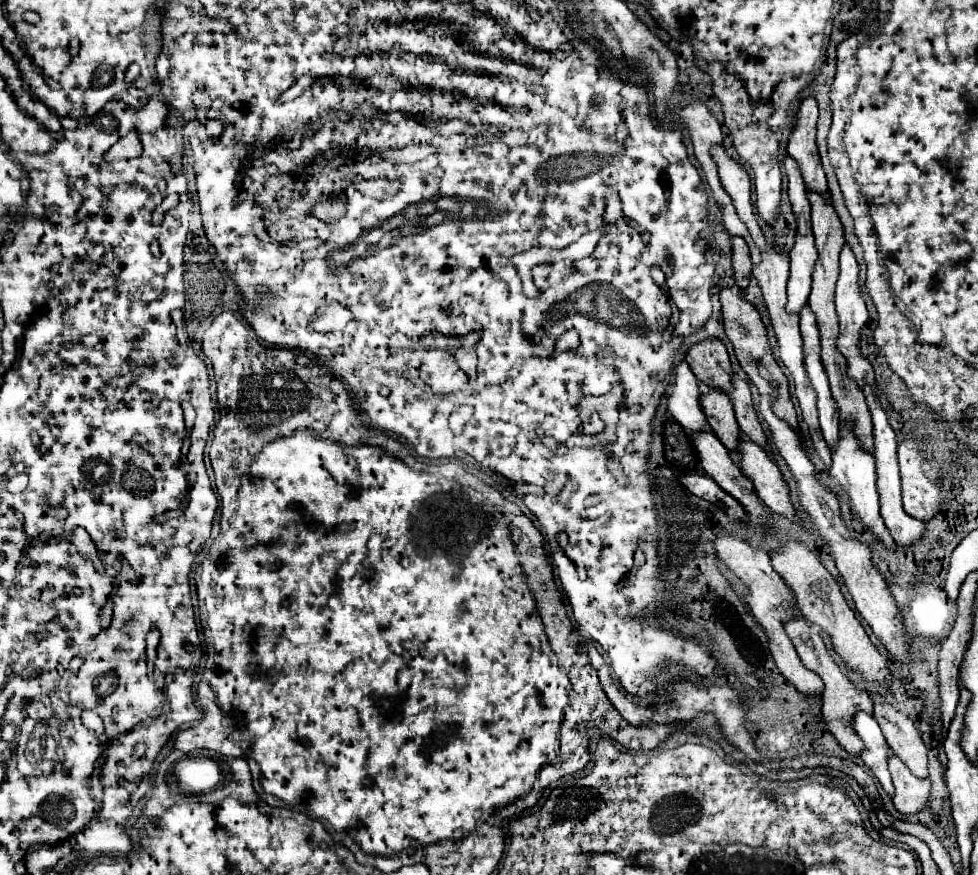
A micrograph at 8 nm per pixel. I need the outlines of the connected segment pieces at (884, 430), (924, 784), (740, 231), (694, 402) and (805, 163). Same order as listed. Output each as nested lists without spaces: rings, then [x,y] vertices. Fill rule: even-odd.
[[[866,385],[862,387],[864,389],[864,395],[866,395],[866,401],[868,401],[868,407],[870,407],[870,415],[872,415],[872,437],[874,437],[874,459],[876,459],[876,485],[878,485],[878,493],[880,493],[880,511],[882,511],[882,517],[884,517],[884,523],[886,527],[890,529],[890,535],[894,537],[896,545],[900,547],[906,547],[906,545],[912,545],[914,541],[918,541],[922,535],[924,535],[924,525],[922,521],[914,519],[914,517],[908,517],[906,511],[902,509],[902,491],[900,491],[900,471],[898,471],[898,459],[896,459],[896,433],[894,429],[890,427],[888,419],[886,419],[886,413],[884,409],[880,407],[874,391],[872,391],[872,385]]]
[[[892,757],[888,761],[888,767],[890,767],[890,773],[892,773],[894,787],[896,787],[894,807],[902,815],[916,815],[916,813],[924,811],[926,805],[928,805],[932,783],[928,779],[914,777],[910,773],[910,769],[898,757]]]
[[[694,101],[694,103],[686,105],[686,107],[682,107],[682,109],[678,111],[678,119],[686,125],[686,129],[688,129],[688,133],[690,133],[690,139],[692,139],[692,143],[694,143],[694,155],[696,155],[698,163],[702,165],[702,171],[704,171],[704,175],[706,175],[706,181],[708,181],[710,189],[712,189],[712,195],[714,195],[716,203],[720,205],[720,209],[722,209],[722,213],[724,213],[724,225],[726,225],[728,233],[746,239],[746,243],[748,243],[748,247],[750,247],[750,253],[752,253],[752,263],[758,265],[758,261],[762,259],[762,257],[760,257],[762,253],[760,253],[760,249],[754,245],[754,241],[752,241],[752,237],[750,237],[746,225],[744,225],[744,223],[740,221],[740,217],[736,215],[736,209],[734,209],[734,203],[730,201],[730,195],[722,189],[722,181],[720,181],[720,177],[718,177],[718,165],[714,165],[714,159],[710,157],[712,145],[718,145],[718,143],[724,139],[724,137],[722,137],[722,131],[720,131],[720,123],[716,121],[716,117],[714,117],[714,115],[704,107],[704,103],[700,103],[700,101]]]
[[[686,361],[680,363],[676,367],[674,393],[668,397],[668,411],[688,433],[710,429],[706,415],[702,413],[700,397],[702,393],[698,389],[698,379],[694,377]]]
[[[806,97],[796,113],[794,131],[790,133],[788,139],[788,155],[800,163],[806,187],[826,195],[828,193],[826,177],[816,147],[816,119],[818,119],[818,103],[814,97]]]

